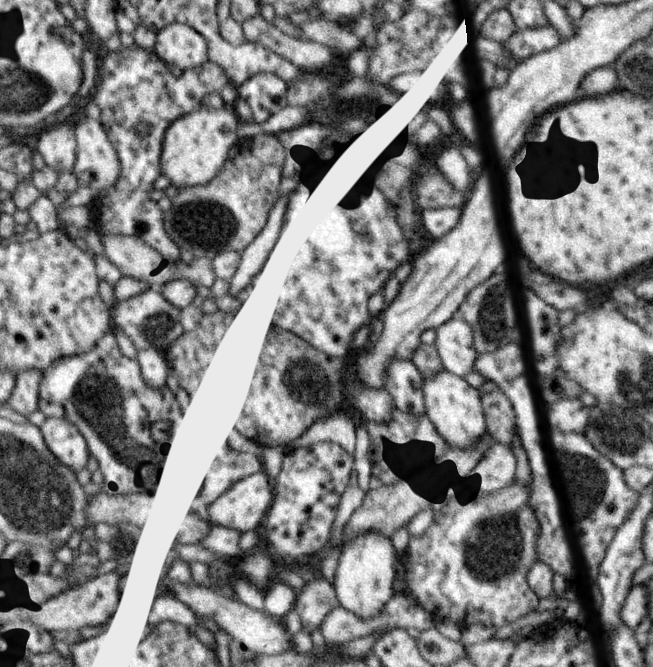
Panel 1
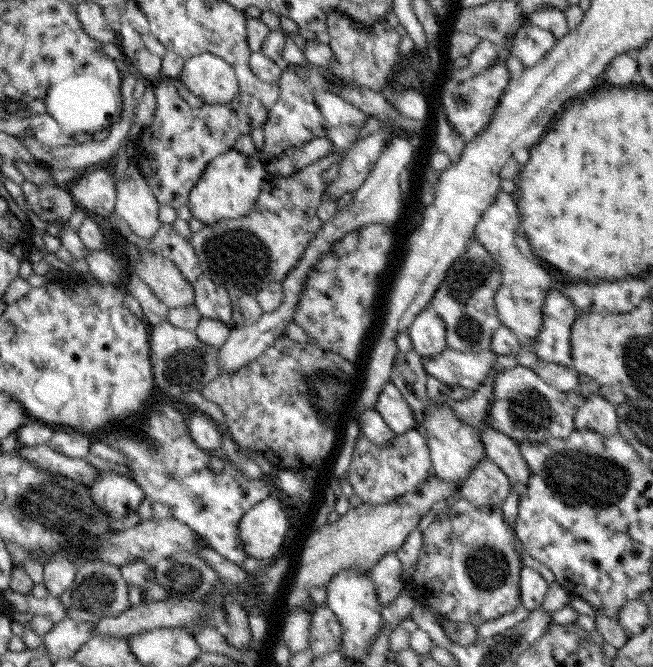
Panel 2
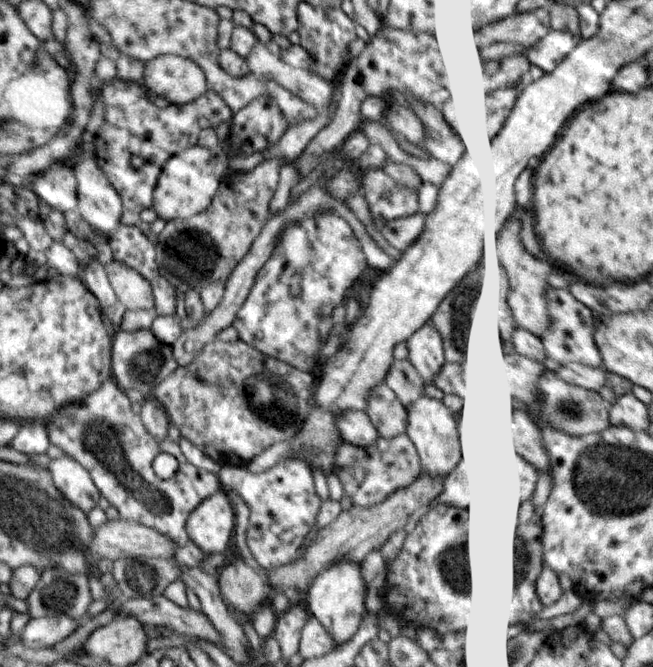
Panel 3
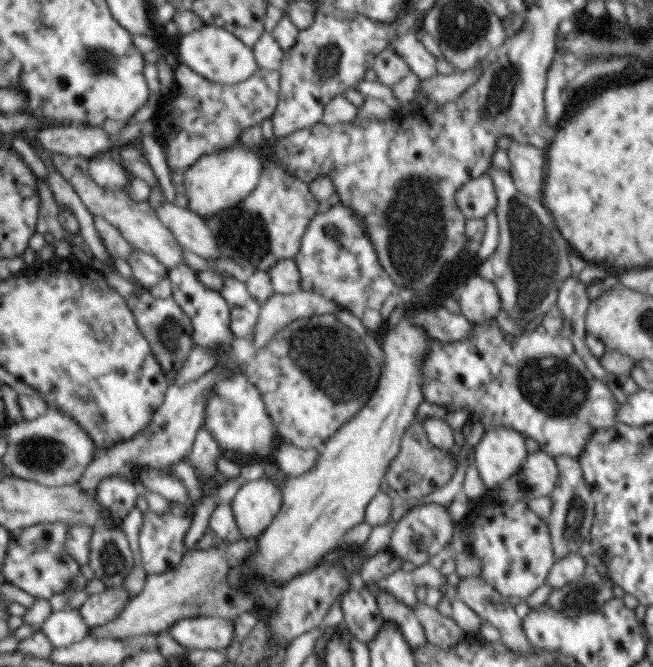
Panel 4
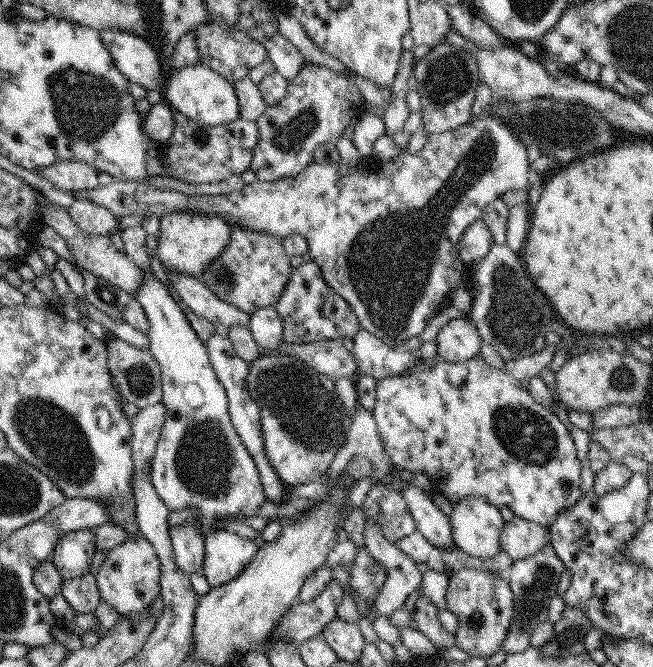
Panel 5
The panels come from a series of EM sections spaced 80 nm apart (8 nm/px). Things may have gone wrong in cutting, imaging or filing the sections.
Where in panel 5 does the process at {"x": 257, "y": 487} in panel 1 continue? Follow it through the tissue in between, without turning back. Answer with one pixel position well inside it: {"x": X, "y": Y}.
{"x": 227, "y": 556}

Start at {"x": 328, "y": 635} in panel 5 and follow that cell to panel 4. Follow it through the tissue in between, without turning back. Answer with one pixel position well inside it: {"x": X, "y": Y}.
{"x": 394, "y": 611}

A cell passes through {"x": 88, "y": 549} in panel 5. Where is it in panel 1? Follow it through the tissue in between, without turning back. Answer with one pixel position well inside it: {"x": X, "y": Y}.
{"x": 65, "y": 439}

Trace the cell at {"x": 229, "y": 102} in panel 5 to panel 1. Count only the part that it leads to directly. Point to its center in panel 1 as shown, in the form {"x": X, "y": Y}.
{"x": 178, "y": 44}

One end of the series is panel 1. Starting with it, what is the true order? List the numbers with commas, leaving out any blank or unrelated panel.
1, 3, 2, 4, 5

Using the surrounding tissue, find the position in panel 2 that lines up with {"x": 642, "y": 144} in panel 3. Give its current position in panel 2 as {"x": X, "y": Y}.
{"x": 634, "y": 139}

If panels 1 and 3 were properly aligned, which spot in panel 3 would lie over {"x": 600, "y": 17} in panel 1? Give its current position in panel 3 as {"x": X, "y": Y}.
{"x": 622, "y": 14}

